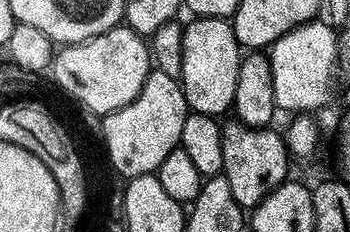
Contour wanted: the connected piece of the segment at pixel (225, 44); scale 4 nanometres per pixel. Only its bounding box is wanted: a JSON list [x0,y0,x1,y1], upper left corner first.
[180,16,242,118]

